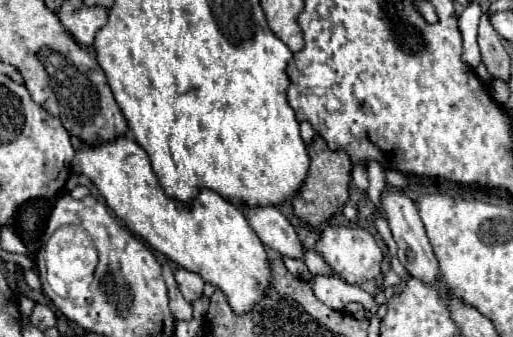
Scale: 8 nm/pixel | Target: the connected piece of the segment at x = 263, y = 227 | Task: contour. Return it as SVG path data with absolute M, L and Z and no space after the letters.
M243 206L243 214L265 246L273 248L275 252L287 258L299 258L299 260L303 258L305 248L295 228L275 206L265 206L265 208Z

